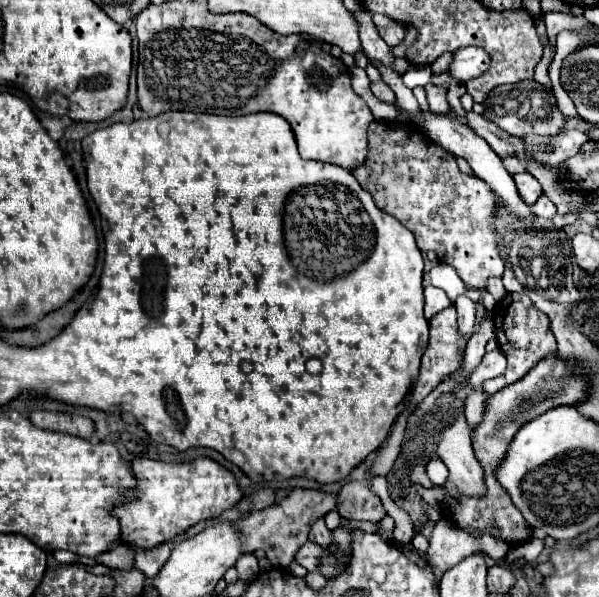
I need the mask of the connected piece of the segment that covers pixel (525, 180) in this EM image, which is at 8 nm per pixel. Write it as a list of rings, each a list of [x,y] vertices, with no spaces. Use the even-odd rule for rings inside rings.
[[[524,172],[524,174],[514,174],[514,182],[516,182],[516,188],[518,188],[520,198],[522,198],[528,206],[532,206],[532,204],[540,198],[542,186],[540,186],[540,182],[538,182],[532,174],[528,174],[528,172]]]

